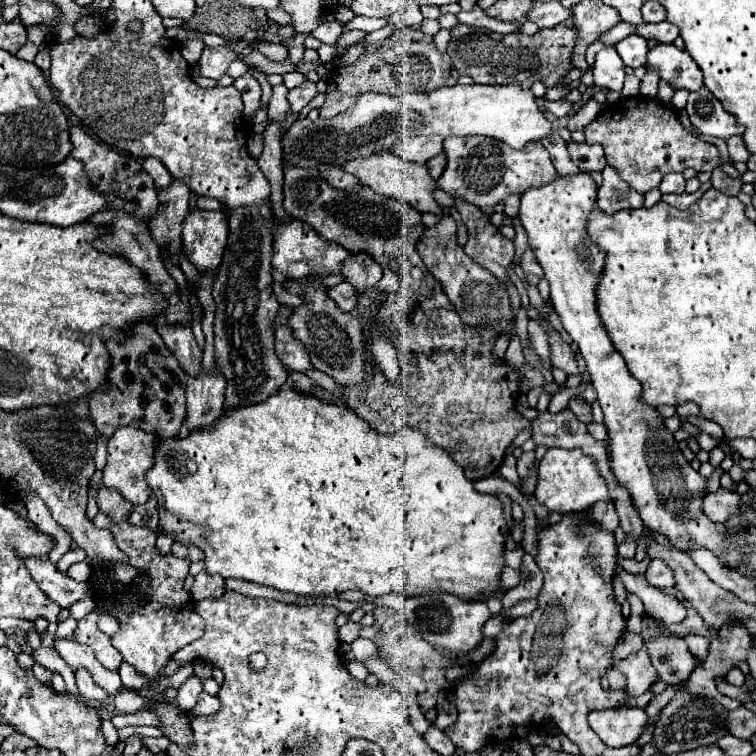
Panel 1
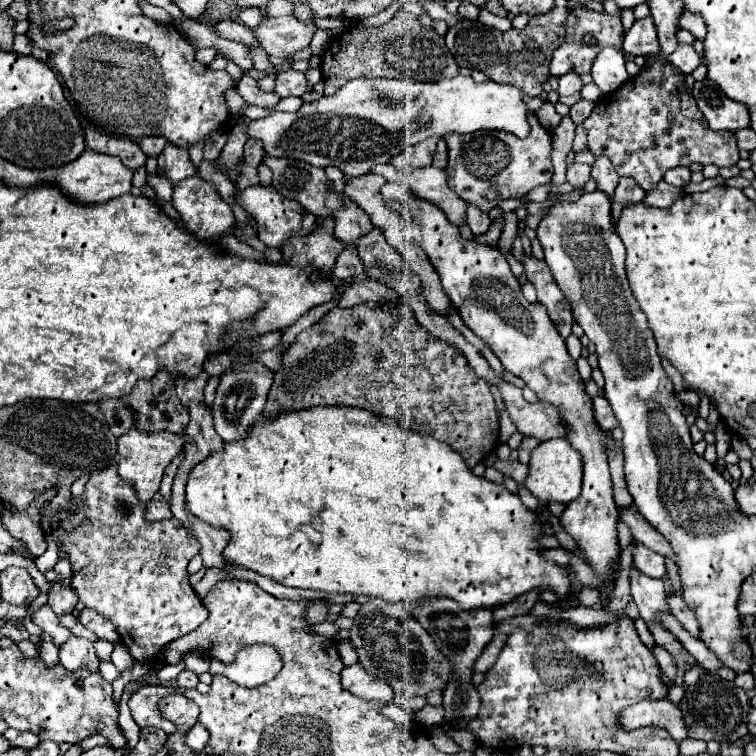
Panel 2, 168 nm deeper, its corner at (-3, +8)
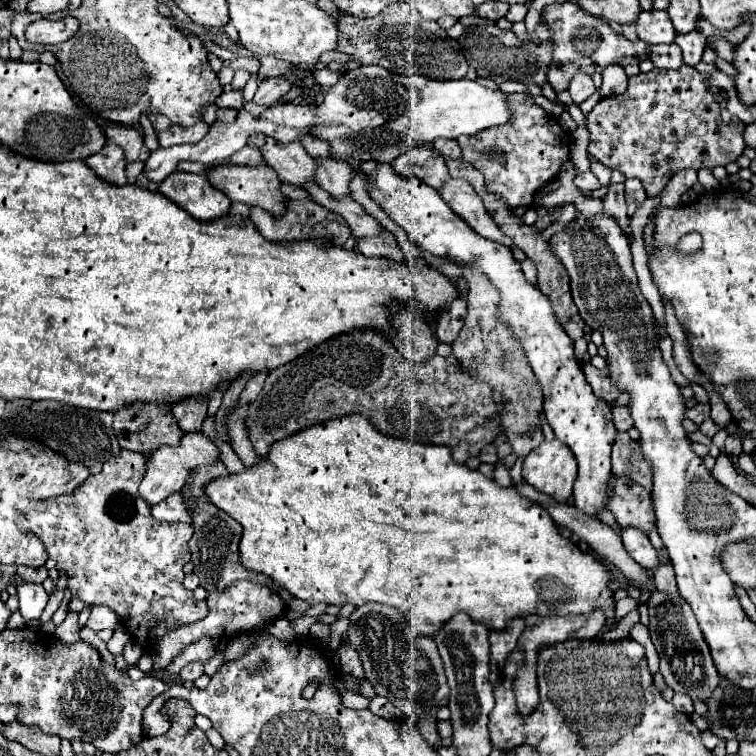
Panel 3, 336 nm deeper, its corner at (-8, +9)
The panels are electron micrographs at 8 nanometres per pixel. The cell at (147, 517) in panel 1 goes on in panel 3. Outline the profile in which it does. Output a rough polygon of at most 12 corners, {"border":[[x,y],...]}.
{"border":[[181,493],[153,507],[157,521],[193,523],[191,507]]}

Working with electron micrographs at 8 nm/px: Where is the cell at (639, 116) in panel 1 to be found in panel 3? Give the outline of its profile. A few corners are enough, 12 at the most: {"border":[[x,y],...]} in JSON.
{"border":[[651,69],[587,115],[589,155],[649,197],[737,161],[709,73]]}

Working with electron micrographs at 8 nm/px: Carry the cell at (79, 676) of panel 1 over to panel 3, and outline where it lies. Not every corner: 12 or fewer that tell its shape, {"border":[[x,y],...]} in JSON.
{"border":[[69,611],[57,625],[55,637],[65,643],[79,641],[77,613]]}

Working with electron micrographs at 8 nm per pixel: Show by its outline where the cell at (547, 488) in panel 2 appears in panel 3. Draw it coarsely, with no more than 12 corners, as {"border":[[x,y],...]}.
{"border":[[561,441],[523,459],[523,479],[565,503],[577,461]]}

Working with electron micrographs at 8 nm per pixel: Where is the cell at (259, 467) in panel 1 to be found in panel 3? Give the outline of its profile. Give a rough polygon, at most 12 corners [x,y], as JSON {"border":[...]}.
{"border":[[349,415],[215,479],[297,599],[605,613],[611,569],[449,447]]}

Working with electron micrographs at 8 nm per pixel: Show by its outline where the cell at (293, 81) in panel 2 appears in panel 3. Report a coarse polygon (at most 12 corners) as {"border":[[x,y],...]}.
{"border":[[281,77],[263,79],[255,103],[269,107],[289,89]]}

